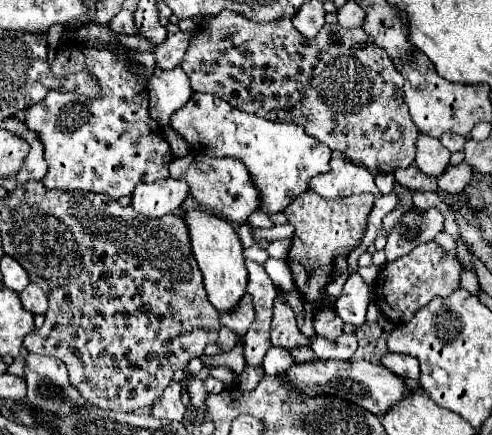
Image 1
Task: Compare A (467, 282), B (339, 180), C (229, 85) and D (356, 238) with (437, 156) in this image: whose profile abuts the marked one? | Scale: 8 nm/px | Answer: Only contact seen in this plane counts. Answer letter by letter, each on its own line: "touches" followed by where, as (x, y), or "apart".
A: apart
B: apart
C: touches (415, 147)
D: apart

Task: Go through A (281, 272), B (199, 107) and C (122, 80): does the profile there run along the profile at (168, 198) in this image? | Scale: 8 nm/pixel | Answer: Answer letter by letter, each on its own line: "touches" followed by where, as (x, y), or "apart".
A: apart
B: apart
C: touches (148, 183)

